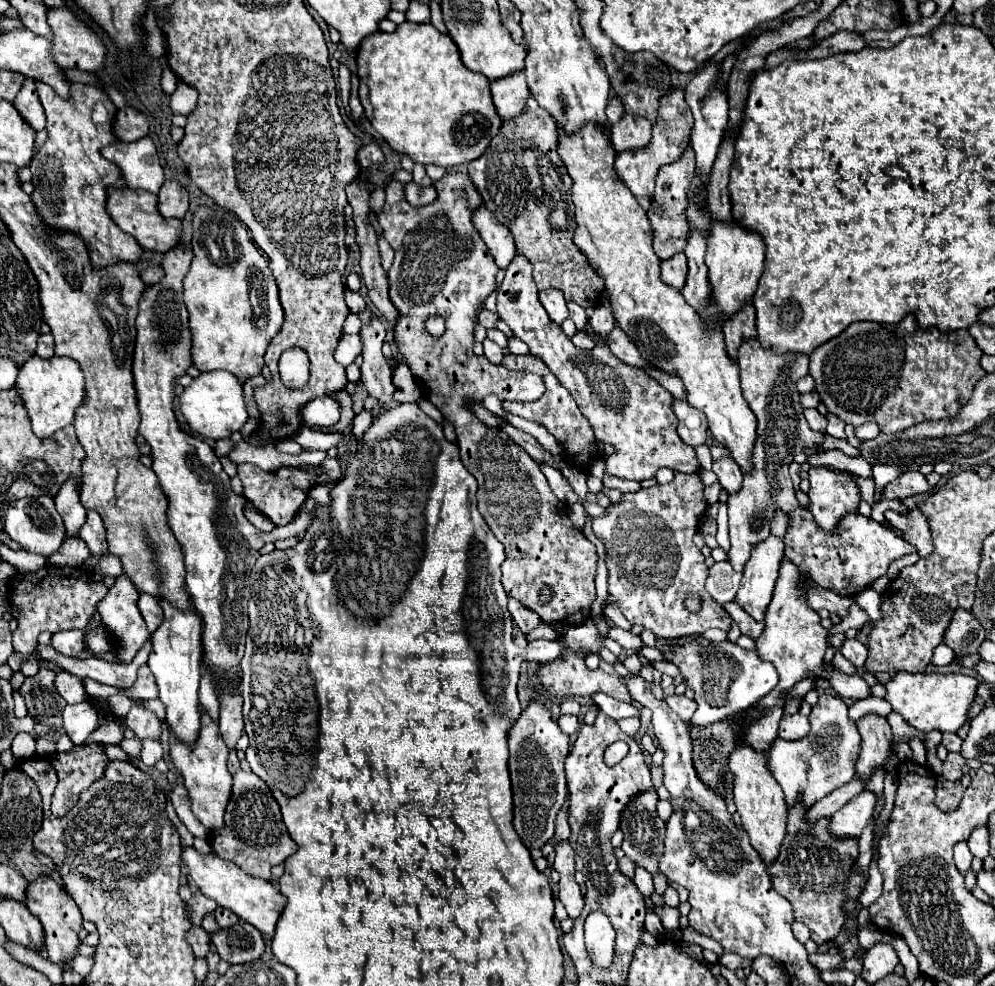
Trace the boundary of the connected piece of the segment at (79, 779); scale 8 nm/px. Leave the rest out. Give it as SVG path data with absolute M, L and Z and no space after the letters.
M98 744L76 746L70 752L54 756L54 768L58 772L58 784L52 796L52 814L64 816L76 802L82 790L86 790L98 776L102 776L108 758Z

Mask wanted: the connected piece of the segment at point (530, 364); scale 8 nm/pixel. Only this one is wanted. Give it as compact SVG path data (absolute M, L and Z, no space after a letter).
M528 354L528 356L504 356L502 364L506 368L510 368L510 370L528 370L528 372L534 372L534 374L538 374L546 382L544 398L540 398L536 402L526 402L526 404L504 402L502 404L504 410L512 412L516 416L522 416L526 420L532 420L536 424L542 424L556 440L560 440L560 444L564 448L564 458L570 464L588 470L592 458L598 456L598 448L596 448L596 440L594 440L592 428L590 428L590 424L586 424L586 418L582 416L582 412L578 412L578 406L574 404L574 398L570 396L570 392L566 392L562 388L562 384L558 384L558 380L554 380L554 376L550 376L550 372L546 372L546 366L542 364L542 360L534 358L532 354Z

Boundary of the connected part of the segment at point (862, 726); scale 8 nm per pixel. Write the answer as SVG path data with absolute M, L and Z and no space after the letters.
M864 716L856 722L860 736L862 736L862 744L860 744L860 758L856 764L856 776L862 782L868 782L870 776L886 766L890 752L892 752L892 730L890 724L886 722L886 718L880 716Z

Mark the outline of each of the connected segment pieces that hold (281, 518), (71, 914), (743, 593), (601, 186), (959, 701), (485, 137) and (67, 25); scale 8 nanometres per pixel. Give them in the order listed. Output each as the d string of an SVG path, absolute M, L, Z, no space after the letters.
M238 464L238 478L244 486L244 496L264 514L268 516L276 526L284 526L294 520L296 512L304 504L312 484L314 474L298 470L298 468L278 468L274 472L264 472L254 464Z
M46 876L34 880L28 886L26 898L28 898L28 910L44 926L44 932L46 932L46 954L48 954L48 958L52 962L70 962L76 956L76 946L80 944L78 932L82 930L82 914L80 914L78 906L74 904L74 900L70 900L70 896L54 880L50 880Z
M768 536L764 542L754 546L750 560L742 572L740 590L734 602L750 614L756 622L764 620L766 608L772 600L778 568L784 558L784 542L780 536Z
M558 124L558 154L572 178L570 196L576 206L576 232L574 244L586 256L588 264L596 270L596 274L604 280L606 292L610 294L610 306L614 314L614 322L622 332L630 338L630 342L640 350L642 360L650 366L678 376L684 382L688 392L688 404L698 408L708 418L708 428L712 436L734 456L738 466L746 472L750 470L750 448L754 448L754 414L746 404L740 384L738 384L738 364L726 356L724 336L722 332L702 332L702 324L698 324L698 316L694 316L694 308L686 304L680 290L666 286L660 280L660 260L652 250L652 226L646 212L640 208L634 194L626 188L620 176L614 170L616 150L610 140L606 140L606 132L600 124L582 124L578 132L564 132Z
M898 672L894 678L890 678L886 684L886 696L884 700L890 702L892 710L898 712L912 728L918 732L956 732L964 720L968 708L974 704L978 682L976 678L964 676L964 674L910 674L910 672Z
M405 21L396 32L376 32L368 36L358 52L358 78L360 78L360 102L364 114L376 132L398 154L408 154L420 164L438 164L442 168L454 168L468 164L482 156L492 136L500 130L502 120L490 96L490 82L486 76L468 70L462 64L458 46L448 34L438 32L432 24L414 24Z
M48 8L46 16L54 32L50 56L58 66L86 72L102 68L106 50L96 32L84 26L68 8Z

